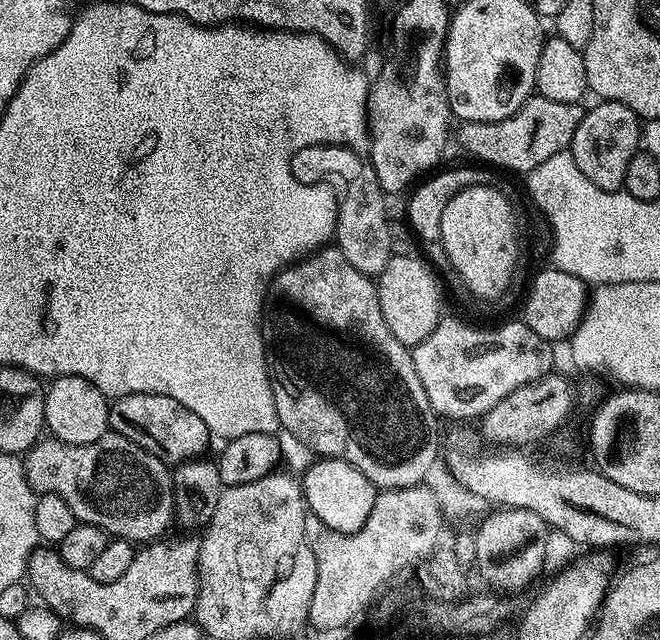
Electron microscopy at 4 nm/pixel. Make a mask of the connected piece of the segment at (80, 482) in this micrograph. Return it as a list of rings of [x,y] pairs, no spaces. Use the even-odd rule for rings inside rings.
[[[109,431],[98,442],[64,444],[55,438],[41,438],[23,457],[24,473],[33,492],[58,494],[66,506],[74,510],[81,524],[93,524],[108,533],[109,537],[133,542],[151,542],[161,539],[168,527],[173,527],[176,514],[176,490],[172,487],[169,465],[150,454],[130,438]]]

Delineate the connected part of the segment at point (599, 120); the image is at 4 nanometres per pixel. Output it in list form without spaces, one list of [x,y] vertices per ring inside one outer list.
[[[600,100],[593,108],[589,107],[585,111],[582,122],[578,122],[578,130],[574,130],[572,147],[570,149],[574,162],[578,162],[578,170],[590,178],[594,186],[598,186],[607,192],[619,192],[623,189],[624,179],[626,178],[626,166],[630,166],[630,158],[641,147],[640,128],[642,132],[642,121],[640,117],[630,110],[630,106],[622,106],[622,102],[613,100]]]

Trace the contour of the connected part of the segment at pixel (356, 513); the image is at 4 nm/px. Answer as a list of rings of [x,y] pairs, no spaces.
[[[316,458],[313,461],[305,470],[304,476],[302,475],[307,511],[336,532],[357,532],[366,522],[366,518],[370,518],[370,510],[378,495],[376,485],[368,481],[366,474],[344,460]]]

